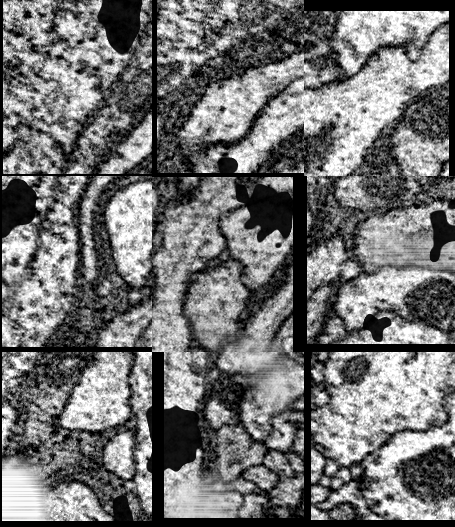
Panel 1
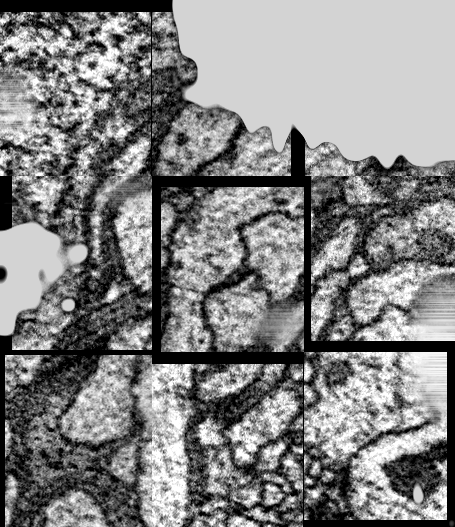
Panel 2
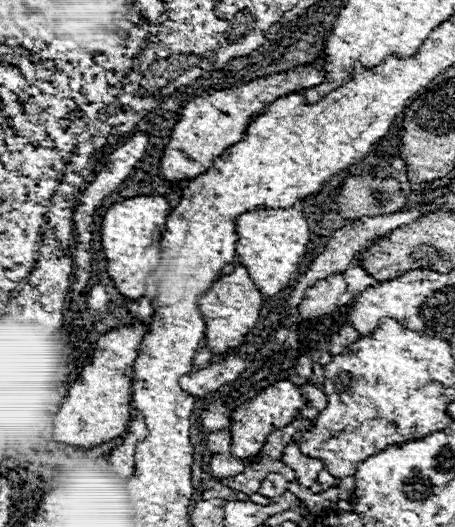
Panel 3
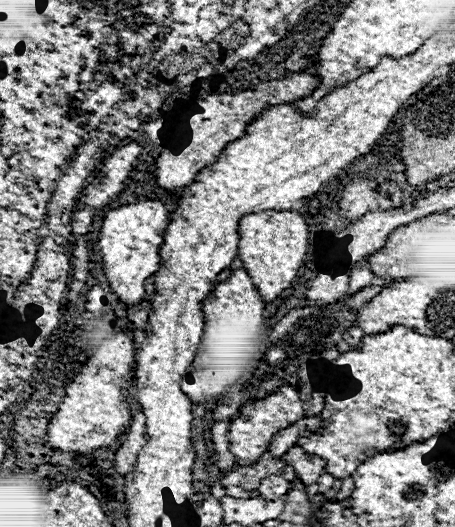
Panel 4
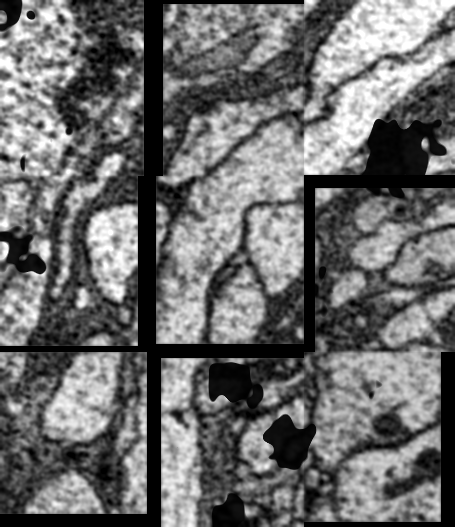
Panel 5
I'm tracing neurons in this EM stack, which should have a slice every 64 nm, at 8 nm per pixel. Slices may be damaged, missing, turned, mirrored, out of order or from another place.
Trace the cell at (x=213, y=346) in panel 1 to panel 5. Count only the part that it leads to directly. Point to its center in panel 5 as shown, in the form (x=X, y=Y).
(x=239, y=310)

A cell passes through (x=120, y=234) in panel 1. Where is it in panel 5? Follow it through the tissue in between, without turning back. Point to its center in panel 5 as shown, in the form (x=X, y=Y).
(x=115, y=239)

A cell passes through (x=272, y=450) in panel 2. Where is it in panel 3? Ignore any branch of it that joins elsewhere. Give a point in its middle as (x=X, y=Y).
(x=279, y=439)

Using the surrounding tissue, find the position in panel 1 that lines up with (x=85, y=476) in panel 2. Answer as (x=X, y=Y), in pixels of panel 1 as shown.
(x=83, y=467)

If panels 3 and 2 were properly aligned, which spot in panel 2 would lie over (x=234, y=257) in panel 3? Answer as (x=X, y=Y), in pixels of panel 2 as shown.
(x=243, y=268)

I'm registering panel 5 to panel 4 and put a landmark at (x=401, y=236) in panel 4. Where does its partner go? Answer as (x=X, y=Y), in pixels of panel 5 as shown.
(x=413, y=248)

